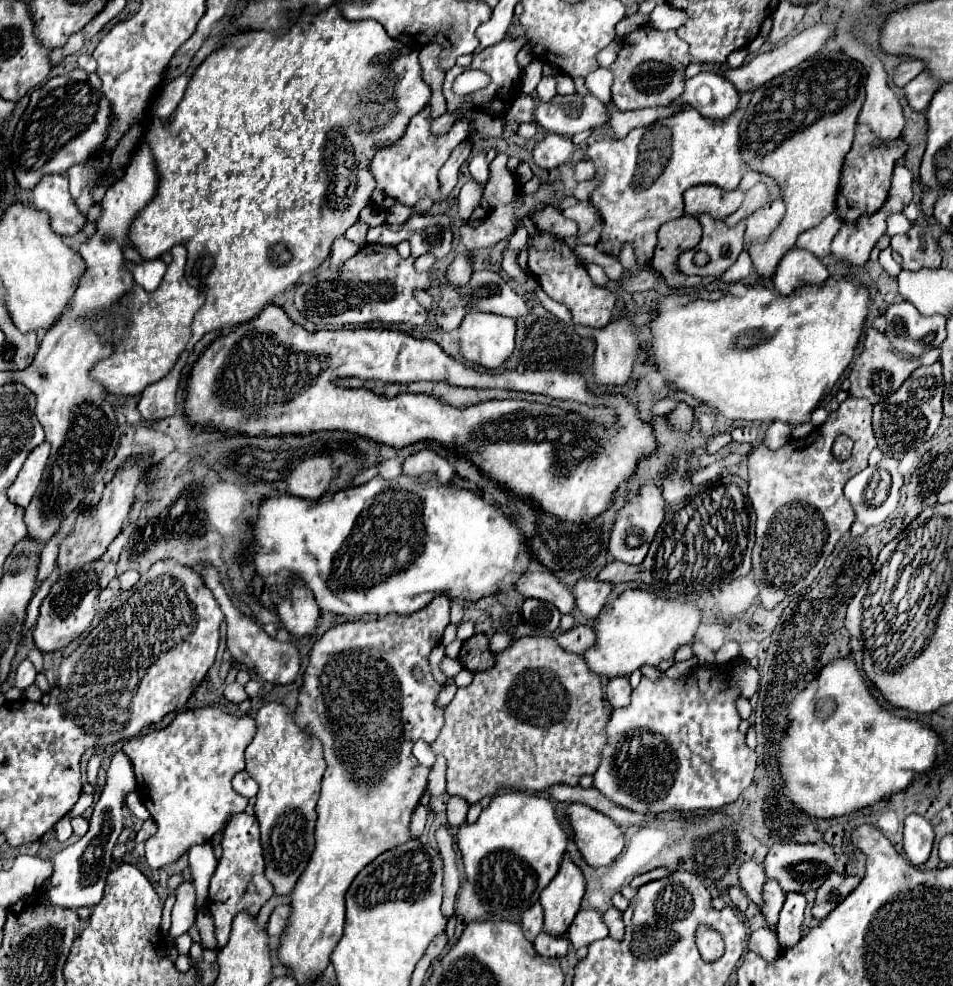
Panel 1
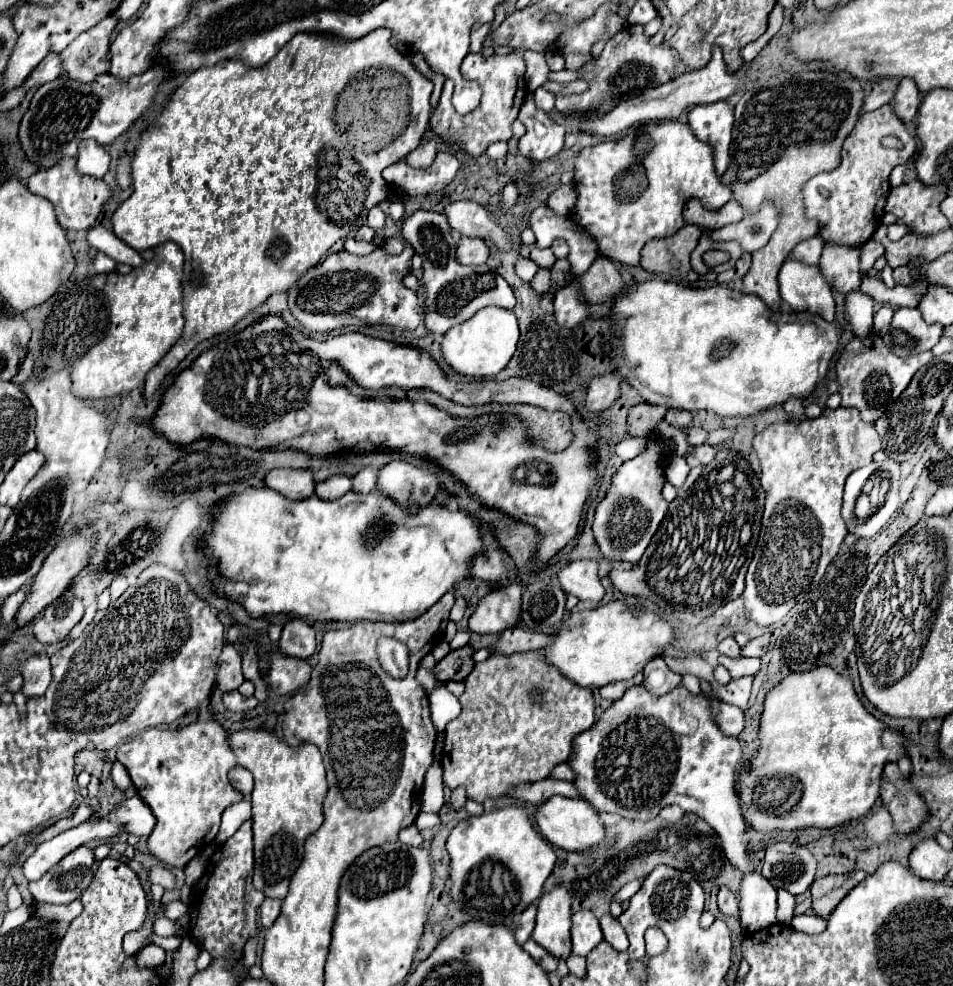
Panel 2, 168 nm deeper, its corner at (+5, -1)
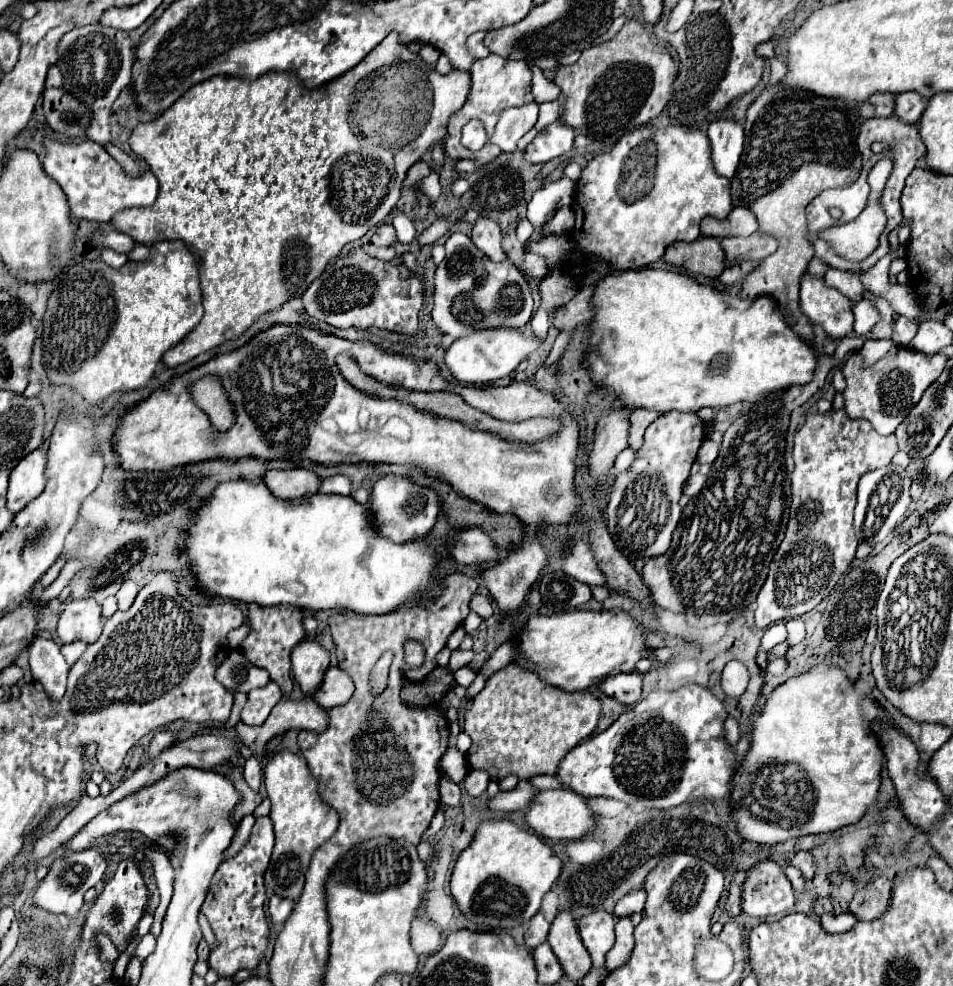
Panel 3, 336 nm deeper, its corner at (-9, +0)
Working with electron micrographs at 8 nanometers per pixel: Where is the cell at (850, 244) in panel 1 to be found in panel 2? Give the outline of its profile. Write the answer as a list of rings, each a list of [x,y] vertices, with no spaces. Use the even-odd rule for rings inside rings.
[[[826,245],[818,269],[826,279],[826,283],[830,283],[838,293],[852,293],[858,291],[862,283],[858,263],[860,263],[860,247]]]

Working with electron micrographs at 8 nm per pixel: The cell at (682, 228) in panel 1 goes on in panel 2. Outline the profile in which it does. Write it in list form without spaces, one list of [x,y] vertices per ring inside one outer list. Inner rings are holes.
[[[684,225],[676,235],[668,239],[648,241],[642,249],[642,267],[666,279],[696,281],[698,275],[690,267],[690,253],[700,241],[702,229],[694,225]]]

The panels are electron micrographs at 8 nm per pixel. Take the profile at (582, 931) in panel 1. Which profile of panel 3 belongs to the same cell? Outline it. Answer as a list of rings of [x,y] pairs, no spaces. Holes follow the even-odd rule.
[[[604,910],[588,914],[578,922],[580,938],[590,952],[594,966],[604,966],[604,956],[614,946],[614,924],[616,918]]]

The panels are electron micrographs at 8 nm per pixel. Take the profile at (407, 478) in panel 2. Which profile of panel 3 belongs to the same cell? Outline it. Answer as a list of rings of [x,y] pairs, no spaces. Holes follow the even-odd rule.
[[[382,476],[372,488],[370,512],[374,514],[374,526],[380,534],[394,542],[406,542],[432,530],[440,512],[440,498],[432,488],[418,488],[410,478]]]

